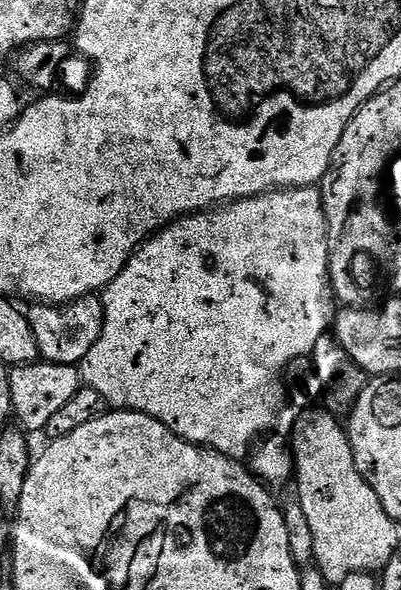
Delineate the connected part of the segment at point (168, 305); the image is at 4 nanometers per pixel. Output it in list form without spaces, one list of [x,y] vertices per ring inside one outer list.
[[[319,187],[285,188],[233,200],[223,206],[179,217],[148,237],[128,259],[128,265],[103,289],[104,325],[102,334],[90,354],[78,365],[83,387],[98,390],[105,405],[116,410],[141,412],[166,426],[175,436],[202,448],[213,448],[232,460],[243,461],[261,434],[288,434],[297,413],[284,392],[284,368],[294,358],[311,356],[318,338],[329,335],[338,311],[332,295],[332,279],[328,269],[328,224]]]

